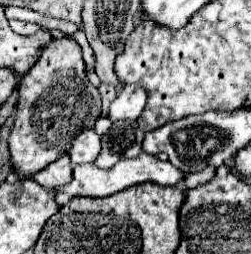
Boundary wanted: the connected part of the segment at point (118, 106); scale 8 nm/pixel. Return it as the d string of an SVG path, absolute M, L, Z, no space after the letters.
M124 85L124 89L118 93L118 97L110 105L110 119L136 119L144 111L148 95L140 85Z

